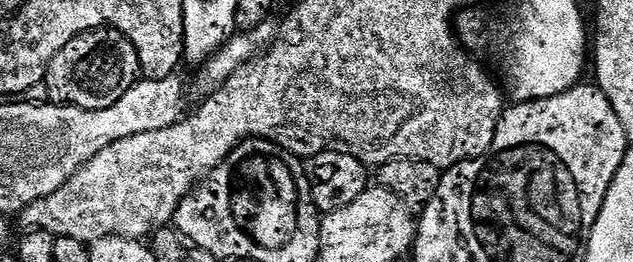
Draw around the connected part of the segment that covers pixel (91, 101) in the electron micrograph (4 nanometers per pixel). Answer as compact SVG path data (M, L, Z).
M100 29L77 36L53 61L47 70L45 88L52 104L80 107L86 111L104 111L113 106L129 89L140 82L139 54L120 31Z

